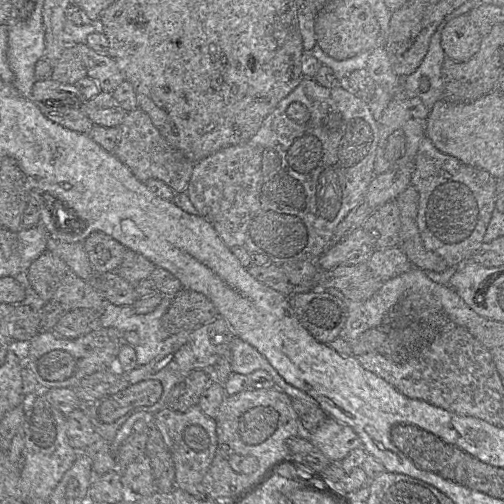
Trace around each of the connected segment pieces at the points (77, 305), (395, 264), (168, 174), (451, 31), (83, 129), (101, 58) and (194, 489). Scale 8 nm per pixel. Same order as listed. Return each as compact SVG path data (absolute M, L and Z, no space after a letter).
M49 250L43 252L27 269L32 288L45 302L59 302L65 311L93 309L101 312L107 303L103 295L93 289L89 283L78 277L69 266Z
M398 246L377 249L366 263L373 275L383 282L408 272L413 267L405 252Z
M139 107L127 112L118 128L120 140L113 153L137 179L143 183L149 179L158 179L168 185L175 193L187 192L195 162L168 143L146 112Z
M460 15L446 24L441 33L445 56L456 62L467 62L480 49L482 35L469 18Z
M65 100L36 103L49 120L69 130L88 135L94 126L93 122L80 108L67 106Z
M86 42L73 45L87 70L87 76L94 79L101 91L112 93L124 80L117 63L109 55L101 55Z
M198 405L184 413L165 407L154 415L154 425L161 432L170 451L177 488L196 498L205 498L203 478L215 457L218 445L215 420L206 416Z

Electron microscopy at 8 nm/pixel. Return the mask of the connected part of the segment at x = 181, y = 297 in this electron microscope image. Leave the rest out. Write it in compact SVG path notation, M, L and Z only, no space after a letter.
M188 289L178 292L161 319L169 335L191 331L218 317L213 303L203 294Z

